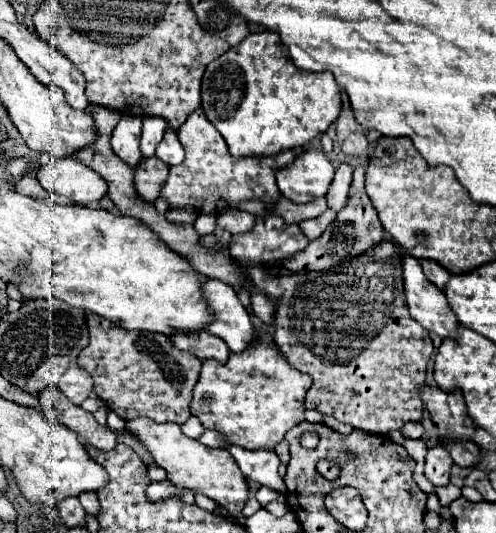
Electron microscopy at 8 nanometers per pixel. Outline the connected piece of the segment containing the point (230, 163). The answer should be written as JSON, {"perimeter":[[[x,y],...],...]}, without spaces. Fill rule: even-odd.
{"perimeter":[[[198,108],[188,116],[188,120],[176,130],[186,158],[178,166],[170,166],[170,176],[166,184],[162,186],[162,198],[170,202],[172,208],[198,208],[198,212],[206,214],[220,214],[228,208],[238,208],[238,202],[260,198],[264,204],[272,204],[280,192],[276,186],[276,170],[296,158],[292,150],[278,152],[270,158],[234,158],[230,156],[224,138],[212,124],[208,124],[208,118],[204,118],[204,112]],[[270,160],[270,166],[266,162]]]}

